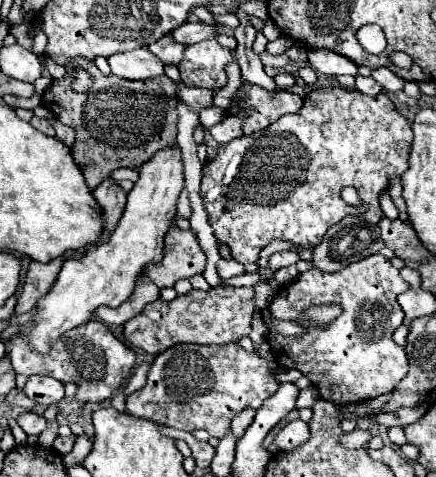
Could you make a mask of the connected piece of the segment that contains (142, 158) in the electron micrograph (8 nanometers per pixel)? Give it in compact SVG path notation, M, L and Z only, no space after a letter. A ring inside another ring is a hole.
M78 58L66 68L62 80L54 80L42 94L44 106L66 126L76 130L76 142L72 146L72 158L80 166L88 188L96 188L118 168L142 166L158 150L176 146L178 124L178 98L176 84L164 74L150 80L124 80L118 76L104 76L92 62ZM78 68L88 70L92 86L86 92L74 92L72 82Z

